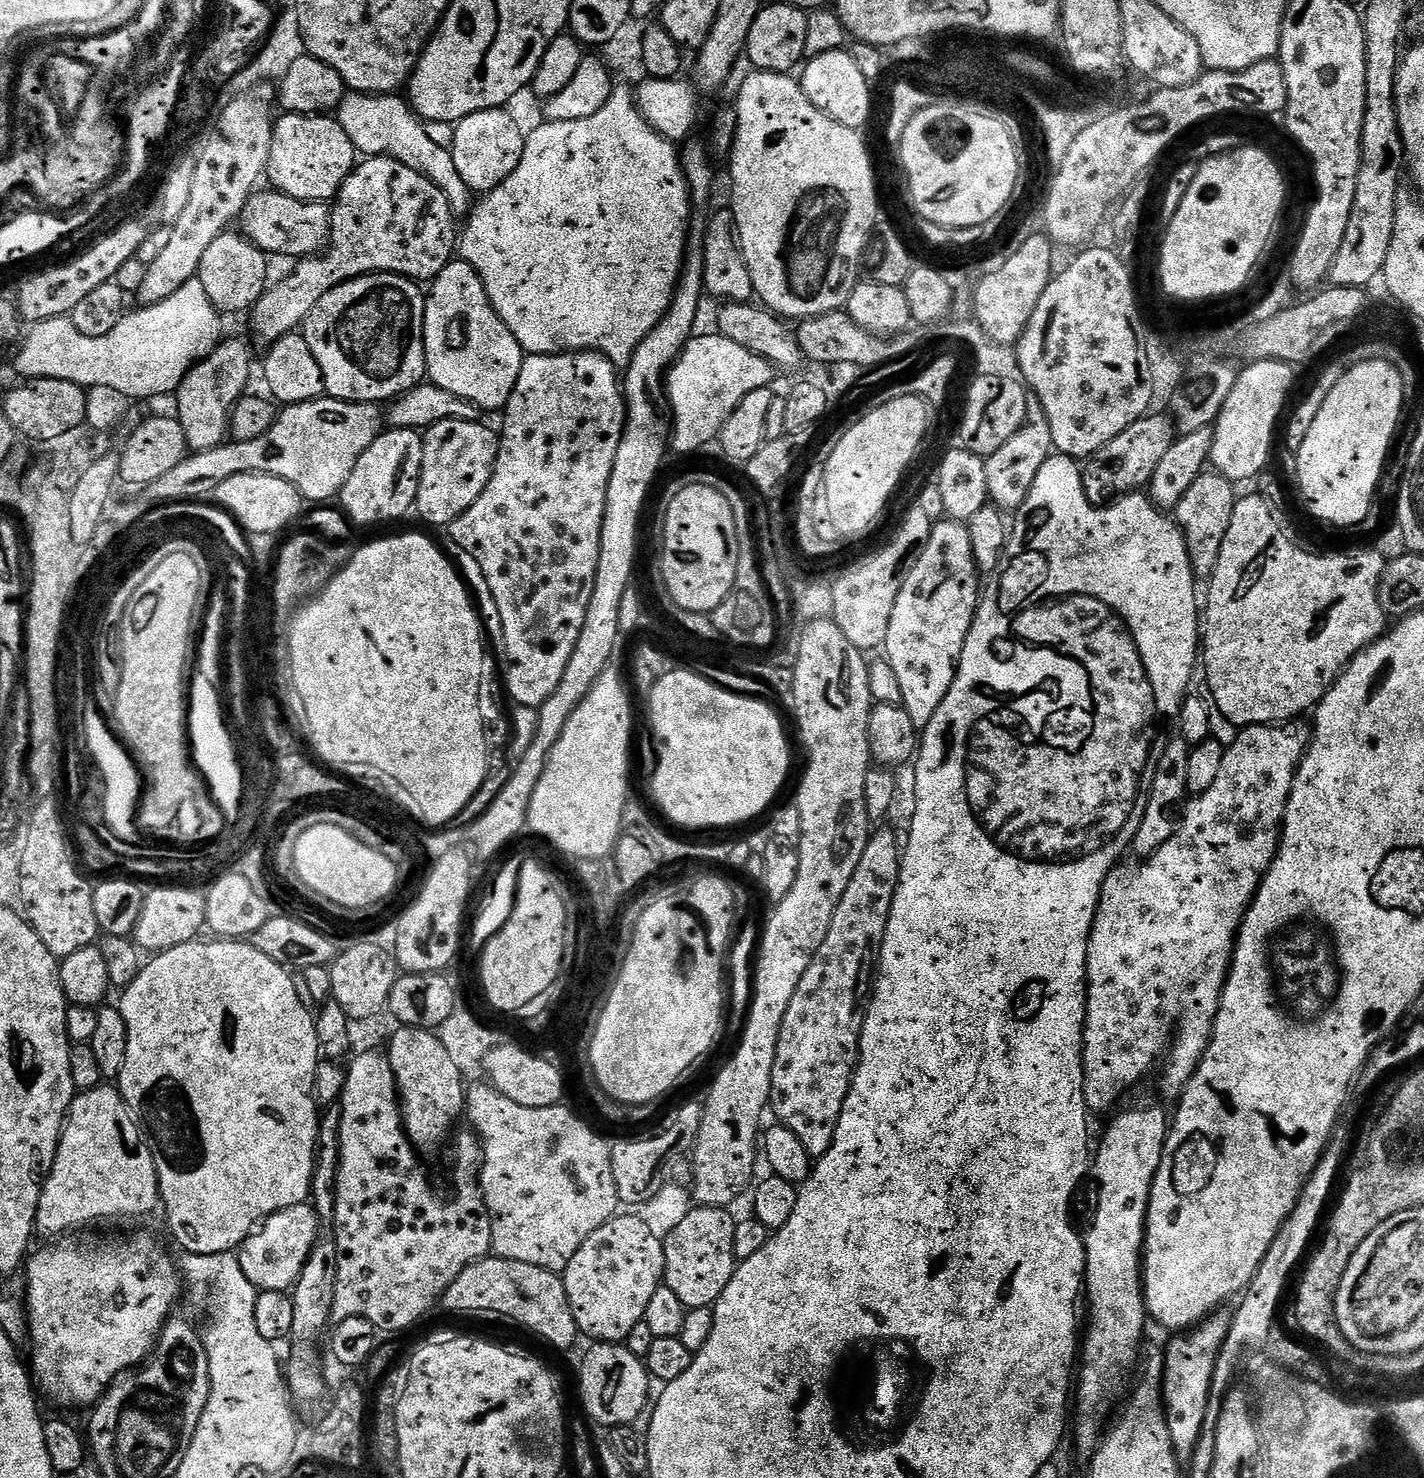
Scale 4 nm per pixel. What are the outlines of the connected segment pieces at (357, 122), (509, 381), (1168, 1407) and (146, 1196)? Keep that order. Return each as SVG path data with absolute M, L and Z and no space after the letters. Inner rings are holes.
M349 91L345 95L344 101L336 108L334 118L342 126L342 130L346 130L346 138L350 138L350 142L356 148L357 153L363 154L365 157L393 156L398 162L418 170L427 180L434 182L434 186L438 186L438 190L442 190L442 194L446 194L446 202L450 202L452 211L457 217L467 217L468 213L472 211L474 207L474 193L466 186L466 182L462 182L462 177L459 176L458 170L454 166L454 158L451 151L445 145L443 148L424 129L427 128L425 121L421 120L412 111L411 104L408 103L403 95Z
M453 258L431 281L424 302L424 353L427 379L485 413L507 404L526 353L506 322L498 318L482 278L465 260Z
M1217 1310L1207 1318L1199 1321L1195 1326L1181 1331L1168 1344L1168 1349L1162 1355L1162 1407L1164 1409L1164 1421L1168 1423L1172 1450L1177 1457L1188 1458L1196 1450L1196 1443L1200 1439L1200 1430L1204 1425L1204 1418L1208 1413L1208 1401L1212 1396L1212 1375L1216 1359L1220 1353L1220 1347L1228 1337L1230 1323L1229 1313Z
M101 1086L77 1091L64 1116L64 1129L60 1132L54 1166L44 1179L43 1188L40 1189L36 1232L39 1235L60 1238L65 1234L72 1234L75 1228L84 1228L87 1224L100 1224L103 1220L136 1220L155 1208L157 1211L159 1204L160 1183L152 1149L144 1139L140 1127L136 1125L136 1119L130 1114L126 1102L120 1097L119 1087Z

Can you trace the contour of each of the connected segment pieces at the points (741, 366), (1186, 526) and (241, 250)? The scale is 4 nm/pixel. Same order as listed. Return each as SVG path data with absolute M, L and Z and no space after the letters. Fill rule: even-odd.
M719 334L713 336L693 335L688 341L676 363L668 370L666 377L666 395L670 409L670 448L676 452L696 452L703 444L708 444L719 437L722 426L730 414L750 394L759 388L767 388L778 375L777 369L766 358L746 350L746 346L738 346L738 342L730 342L730 338Z
M1205 470L1194 478L1190 490L1182 494L1176 503L1174 519L1184 532L1184 541L1192 559L1192 569L1197 577L1211 577L1214 566L1218 562L1218 550L1222 550L1222 538L1226 538L1226 530L1230 528L1230 514L1238 499L1233 481L1226 479L1215 470Z
M229 230L214 238L214 243L207 248L206 254L202 254L198 278L202 286L206 286L206 294L210 294L210 302L217 312L247 313L256 307L266 291L266 285L269 283L268 263L269 257L257 244L252 243L239 231Z

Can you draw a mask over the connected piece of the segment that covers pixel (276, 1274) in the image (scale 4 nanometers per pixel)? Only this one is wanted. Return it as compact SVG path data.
M308 1202L267 1216L238 1249L242 1274L246 1274L260 1292L288 1292L295 1288L302 1266L306 1266L306 1258L321 1235L320 1227L316 1210Z

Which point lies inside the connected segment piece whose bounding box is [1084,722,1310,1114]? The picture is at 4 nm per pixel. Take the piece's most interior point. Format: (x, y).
(1161, 942)

